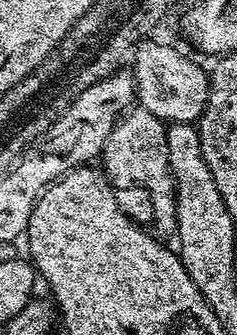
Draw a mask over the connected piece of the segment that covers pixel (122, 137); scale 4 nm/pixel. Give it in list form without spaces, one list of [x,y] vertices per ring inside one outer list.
[[[141,107],[123,113],[112,135],[108,135],[108,143],[104,143],[100,165],[119,205],[136,219],[137,224],[143,227],[154,224],[153,232],[162,239],[175,232],[178,220],[174,180],[170,174],[166,150],[166,125],[159,117]]]

